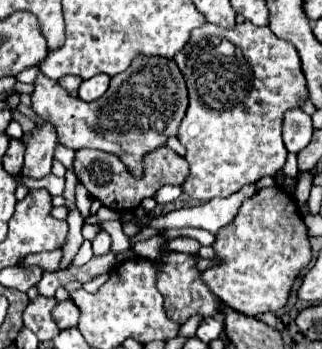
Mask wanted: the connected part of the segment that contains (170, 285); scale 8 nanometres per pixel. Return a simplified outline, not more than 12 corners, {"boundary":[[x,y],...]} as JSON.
{"boundary":[[191,255],[155,261],[169,319],[213,317],[219,299],[199,279]]}

